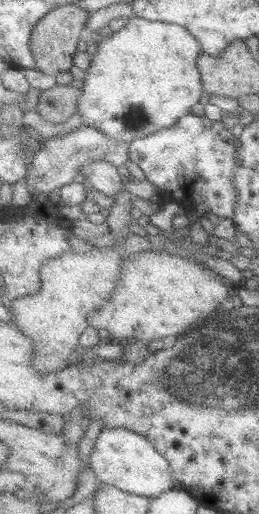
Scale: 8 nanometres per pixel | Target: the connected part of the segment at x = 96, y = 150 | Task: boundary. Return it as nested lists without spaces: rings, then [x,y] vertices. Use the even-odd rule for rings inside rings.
[[[82,124],[76,130],[67,132],[67,135],[60,134],[48,139],[44,147],[36,152],[34,168],[25,177],[25,187],[32,194],[32,198],[38,198],[41,193],[55,192],[73,182],[86,164],[106,160],[115,166],[121,166],[129,159],[129,142],[118,142],[102,130]]]

